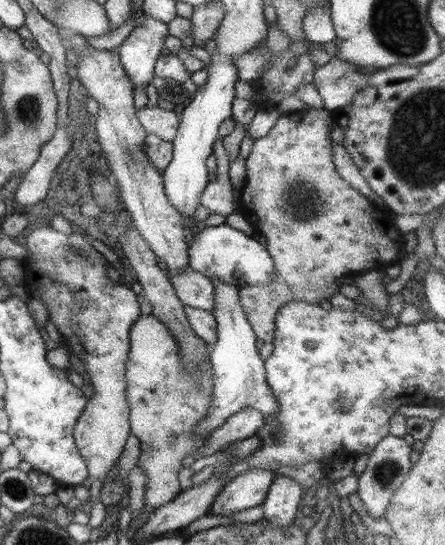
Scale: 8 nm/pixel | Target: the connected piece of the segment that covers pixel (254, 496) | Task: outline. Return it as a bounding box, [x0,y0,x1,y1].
[208,469,275,516]

